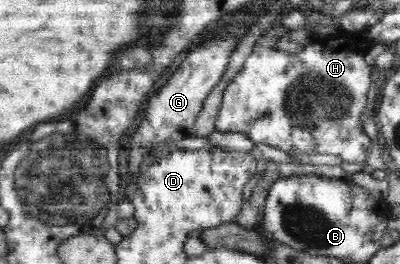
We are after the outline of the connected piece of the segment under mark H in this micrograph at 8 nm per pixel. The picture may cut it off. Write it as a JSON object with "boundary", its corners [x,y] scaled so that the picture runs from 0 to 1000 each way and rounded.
{"boundary":[[[690,91],[663,117],[635,167],[610,254],[560,337],[550,417],[543,424],[540,496],[603,500],[638,542],[655,538],[715,580],[835,583],[860,614],[913,625],[930,538],[905,481],[900,439],[920,402],[930,273],[915,239],[910,197],[930,152],[920,152],[918,125],[885,136],[875,117],[853,114],[848,129],[820,136],[808,155],[785,152],[753,193],[720,208],[690,186],[690,152],[715,129],[725,129],[725,110]]]}

